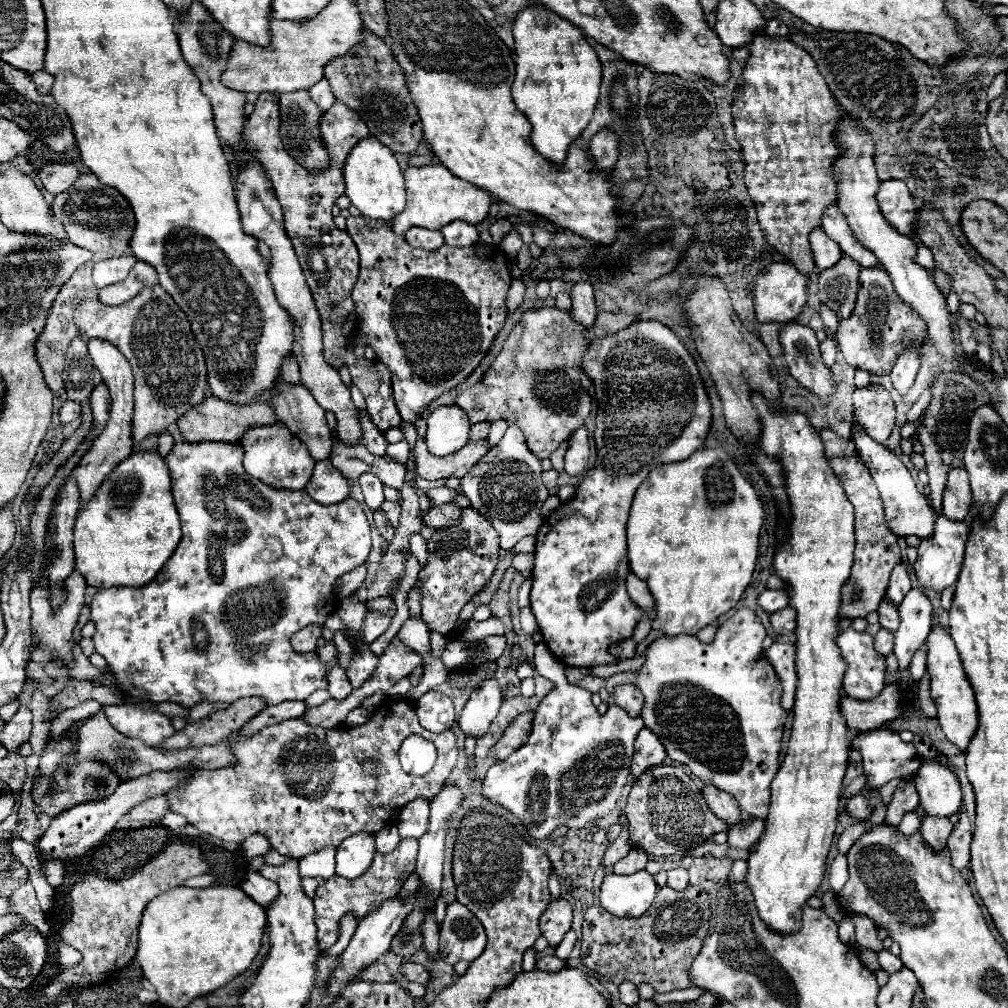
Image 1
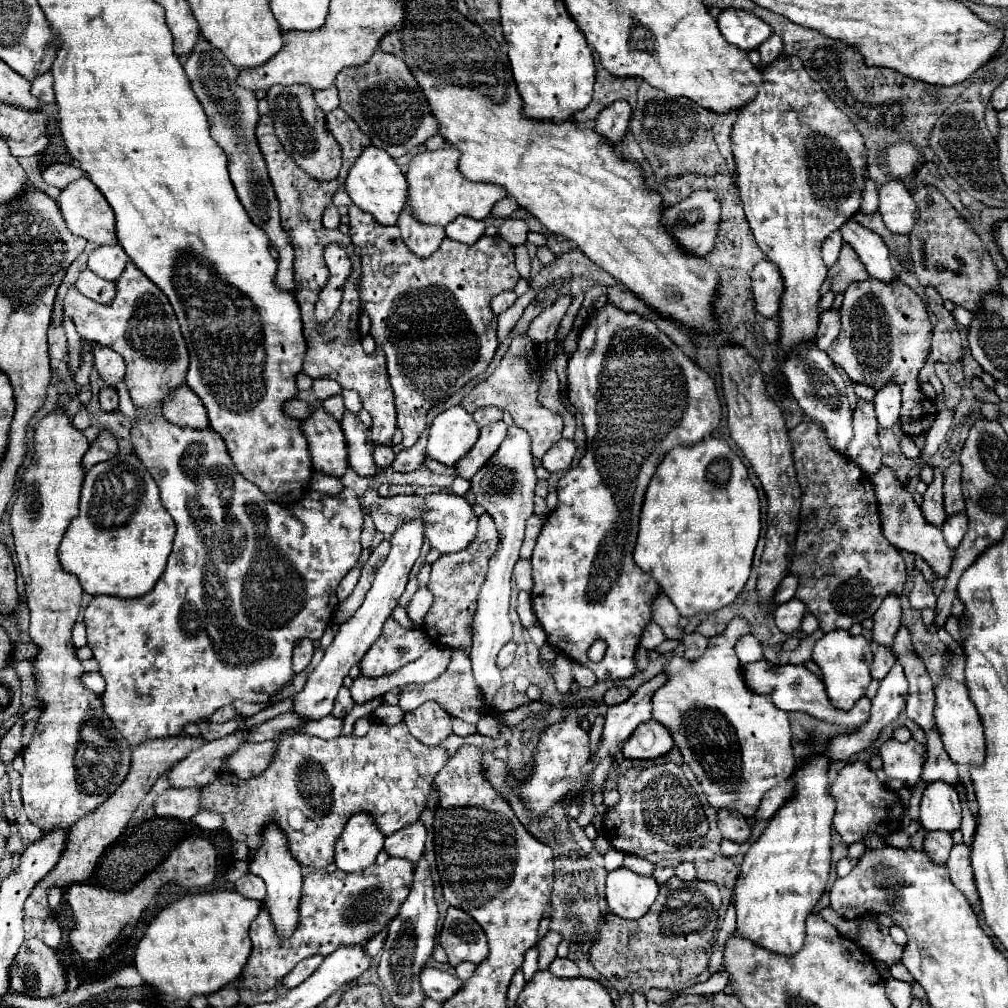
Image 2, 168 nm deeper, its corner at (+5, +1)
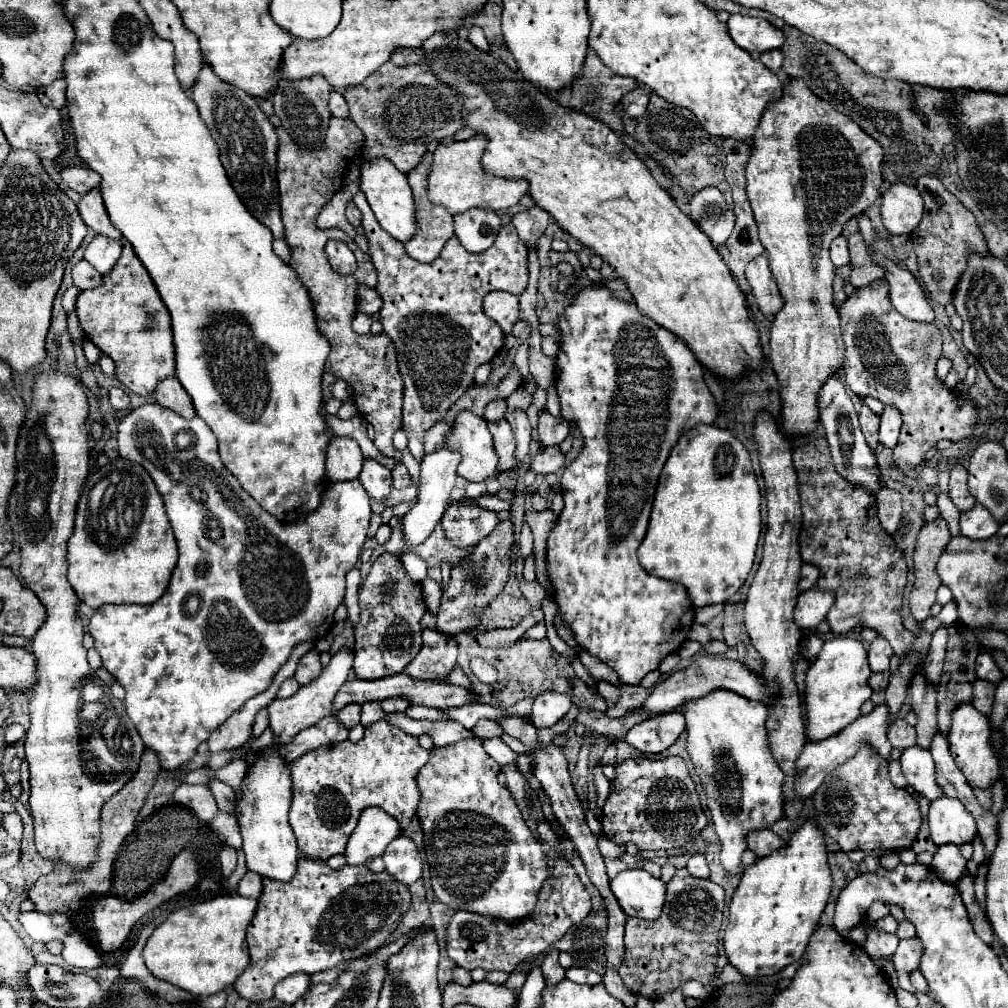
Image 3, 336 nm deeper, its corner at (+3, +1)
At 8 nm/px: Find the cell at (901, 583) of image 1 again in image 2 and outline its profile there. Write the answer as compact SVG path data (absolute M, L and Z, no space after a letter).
M887 597L873 615L873 641L891 649L899 625L901 625L899 597Z

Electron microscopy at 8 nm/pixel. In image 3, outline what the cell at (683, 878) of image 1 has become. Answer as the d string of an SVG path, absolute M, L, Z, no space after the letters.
M693 855L689 861L687 861L687 871L693 875L693 877L709 877L709 867L707 867L707 861L703 855Z

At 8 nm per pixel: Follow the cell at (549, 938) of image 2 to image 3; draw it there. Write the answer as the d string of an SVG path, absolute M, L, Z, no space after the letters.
M553 949L553 951L549 951L549 953L545 955L545 959L543 959L543 963L541 963L543 977L545 977L545 983L547 983L547 985L557 985L557 983L565 977L565 969L559 965L557 955L559 955L559 951Z

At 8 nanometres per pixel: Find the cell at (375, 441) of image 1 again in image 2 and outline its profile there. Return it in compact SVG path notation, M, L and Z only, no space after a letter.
M377 445L373 457L375 457L375 461L377 461L377 465L379 465L381 469L389 469L391 463L393 463L393 459L395 459L395 453L393 453L393 449L387 447L387 445Z

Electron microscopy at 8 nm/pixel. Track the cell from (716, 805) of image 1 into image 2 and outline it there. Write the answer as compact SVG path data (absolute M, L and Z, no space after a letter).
M717 813L717 825L725 839L735 843L745 843L751 837L751 827L741 813Z

